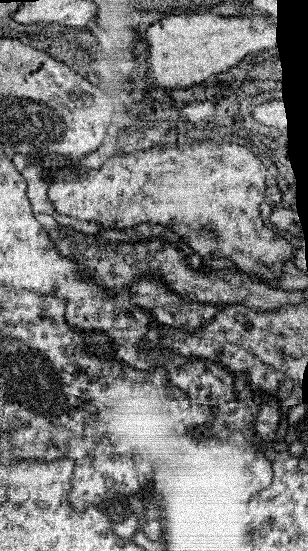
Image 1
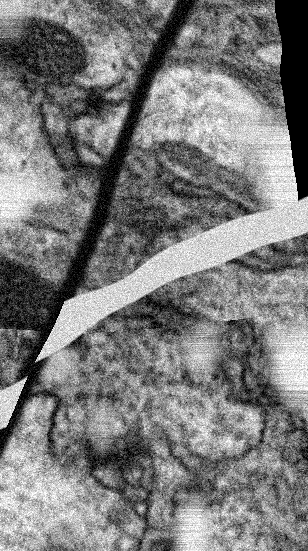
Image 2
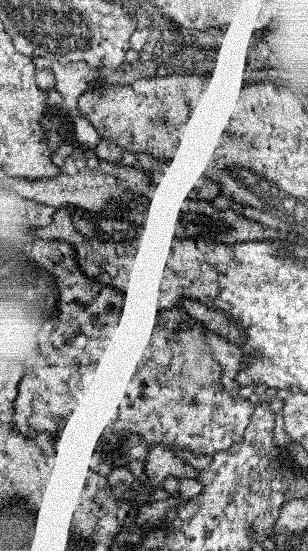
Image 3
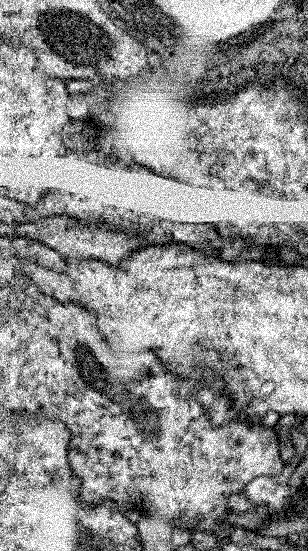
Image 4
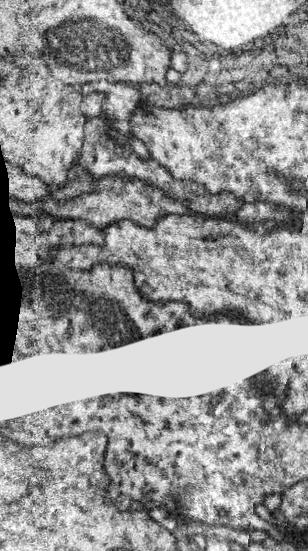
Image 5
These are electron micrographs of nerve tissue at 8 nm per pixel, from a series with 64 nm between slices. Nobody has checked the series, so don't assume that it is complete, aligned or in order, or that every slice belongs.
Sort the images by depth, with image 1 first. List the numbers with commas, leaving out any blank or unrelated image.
1, 2, 3, 5, 4

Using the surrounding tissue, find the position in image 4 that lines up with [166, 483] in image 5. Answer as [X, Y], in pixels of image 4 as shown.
[130, 474]

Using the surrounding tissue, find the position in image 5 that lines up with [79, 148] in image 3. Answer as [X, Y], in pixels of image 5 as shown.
[131, 165]

